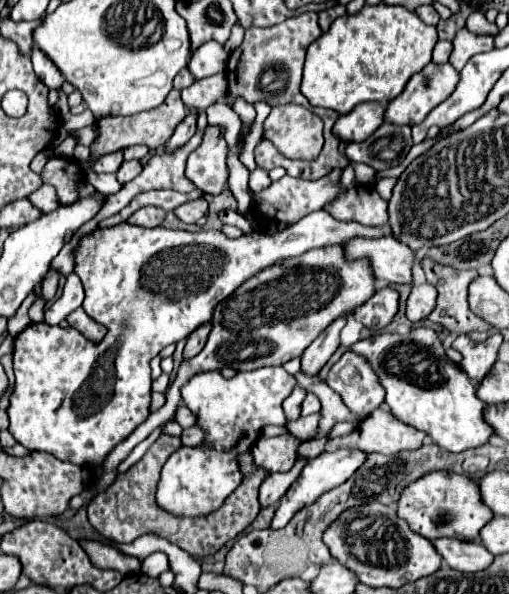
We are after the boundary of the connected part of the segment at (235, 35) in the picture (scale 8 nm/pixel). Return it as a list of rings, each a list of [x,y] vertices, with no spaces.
[[[237,24],[231,28],[229,42],[225,44],[225,50],[227,50],[227,54],[231,54],[231,50],[235,50],[235,48],[237,48],[237,46],[243,42],[243,32],[245,32],[245,30],[243,30],[241,26],[237,26]]]

